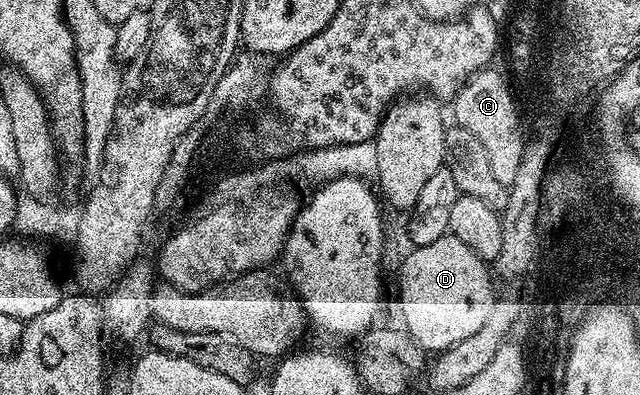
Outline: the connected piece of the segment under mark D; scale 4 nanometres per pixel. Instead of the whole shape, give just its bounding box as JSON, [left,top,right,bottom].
[399,233,497,353]

